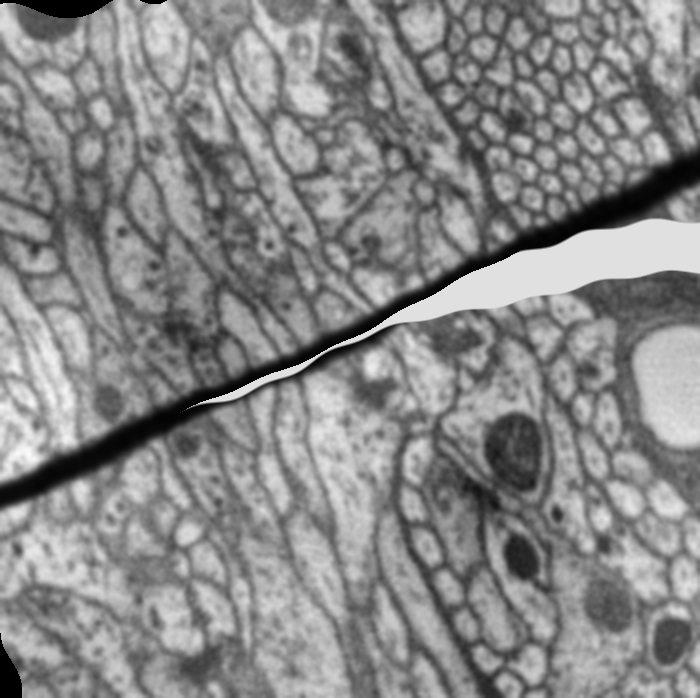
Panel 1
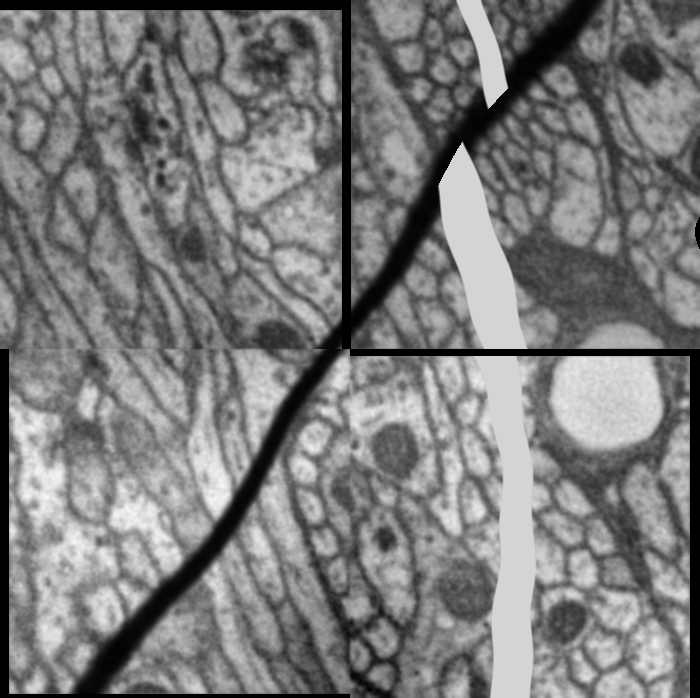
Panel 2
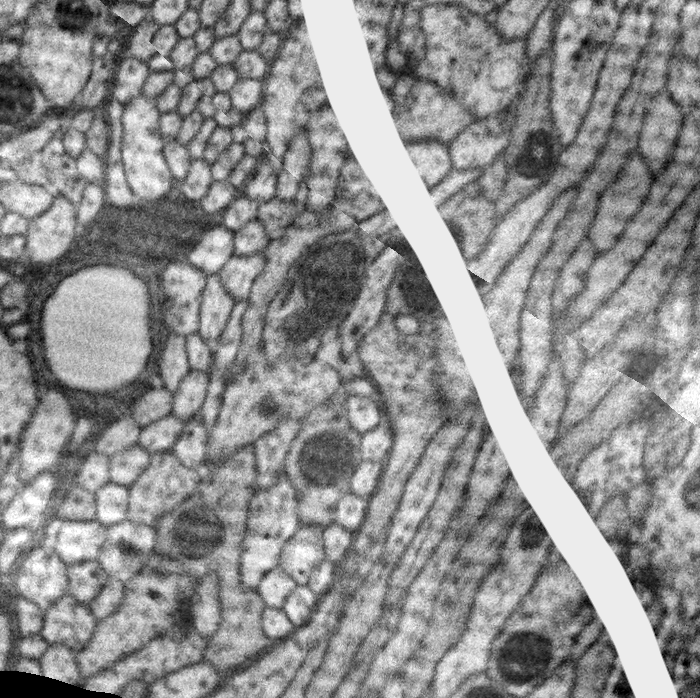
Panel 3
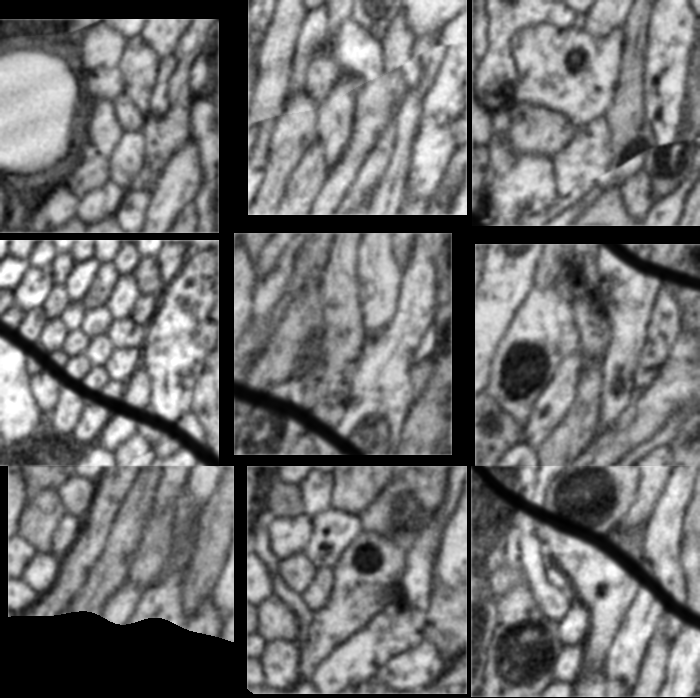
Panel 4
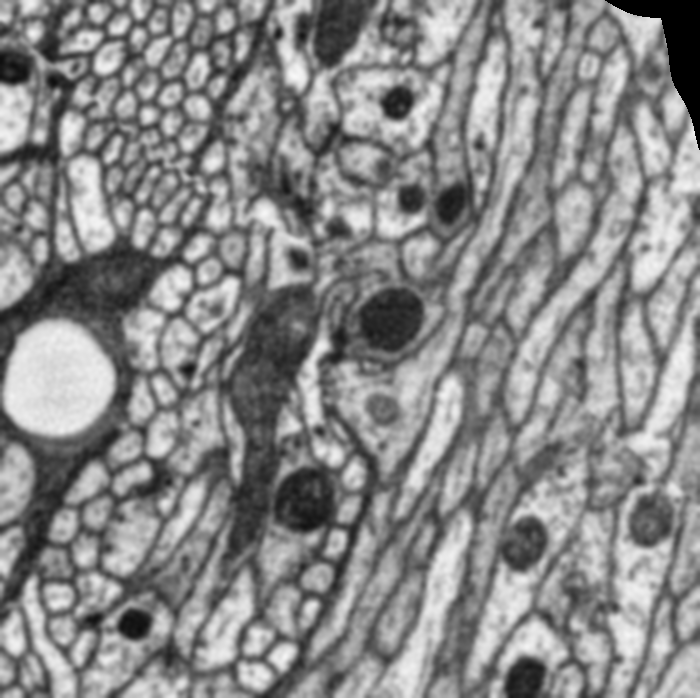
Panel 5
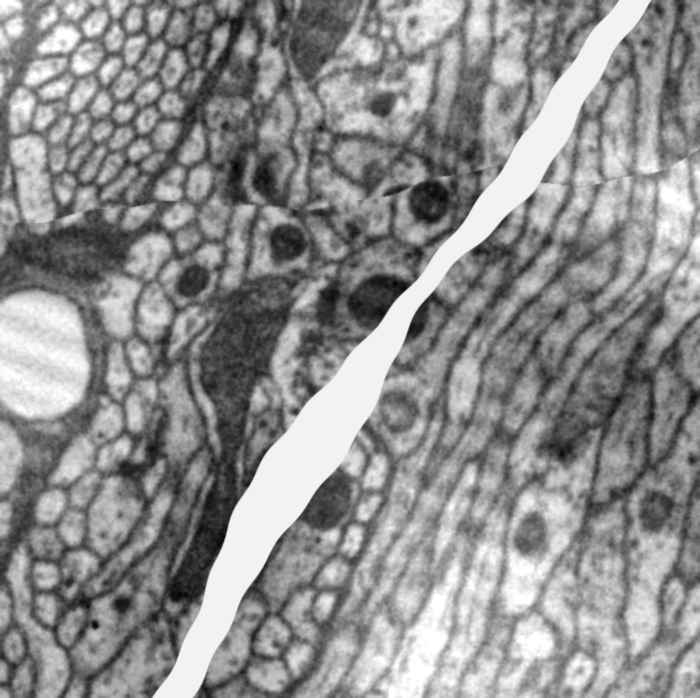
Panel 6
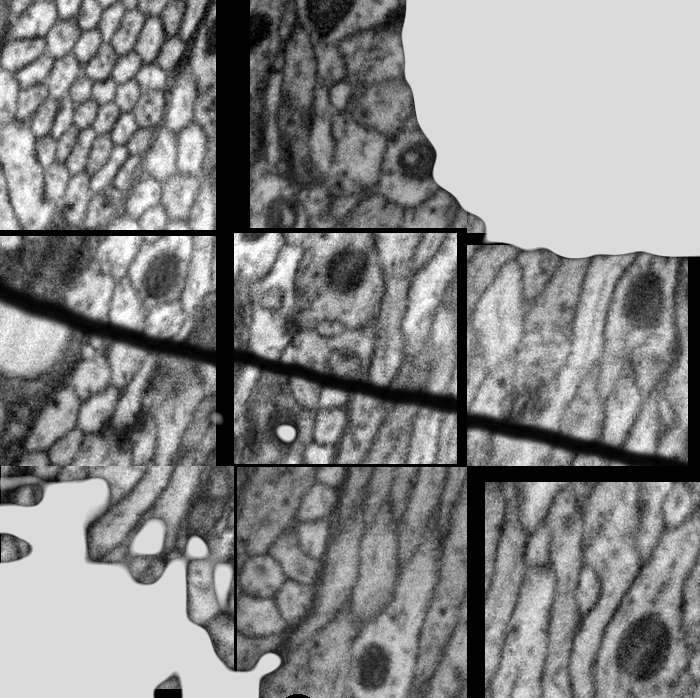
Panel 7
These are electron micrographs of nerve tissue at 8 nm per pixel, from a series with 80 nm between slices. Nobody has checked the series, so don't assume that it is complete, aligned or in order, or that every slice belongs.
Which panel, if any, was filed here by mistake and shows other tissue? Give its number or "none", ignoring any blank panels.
none

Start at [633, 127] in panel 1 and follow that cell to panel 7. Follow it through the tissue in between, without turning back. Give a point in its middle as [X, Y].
[15, 55]

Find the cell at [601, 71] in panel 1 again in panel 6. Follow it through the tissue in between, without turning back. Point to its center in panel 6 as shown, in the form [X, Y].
[63, 40]

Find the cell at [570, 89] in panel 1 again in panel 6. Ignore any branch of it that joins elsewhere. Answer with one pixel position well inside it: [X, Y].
[86, 61]

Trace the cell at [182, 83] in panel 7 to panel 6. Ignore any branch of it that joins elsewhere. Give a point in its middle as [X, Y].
[193, 149]

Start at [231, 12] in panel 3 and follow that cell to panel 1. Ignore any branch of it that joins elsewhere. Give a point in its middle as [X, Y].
[515, 116]

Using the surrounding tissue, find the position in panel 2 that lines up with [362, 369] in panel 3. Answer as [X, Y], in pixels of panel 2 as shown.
[319, 393]

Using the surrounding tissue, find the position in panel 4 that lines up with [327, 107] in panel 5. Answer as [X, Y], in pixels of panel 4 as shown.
[504, 71]

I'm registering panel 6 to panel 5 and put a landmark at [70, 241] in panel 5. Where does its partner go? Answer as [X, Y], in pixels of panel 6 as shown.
[16, 217]

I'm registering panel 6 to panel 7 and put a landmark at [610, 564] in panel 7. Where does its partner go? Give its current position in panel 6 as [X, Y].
[604, 638]

